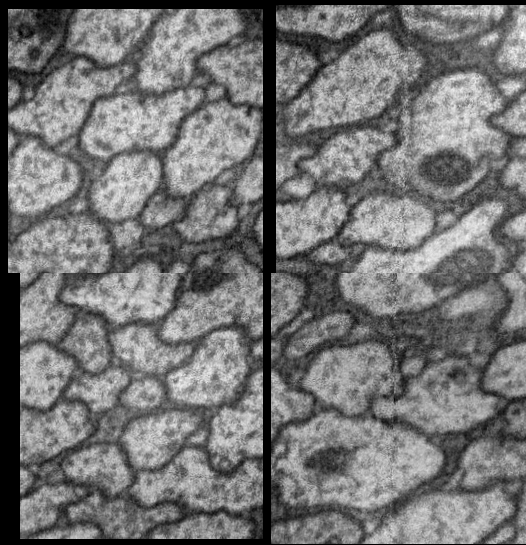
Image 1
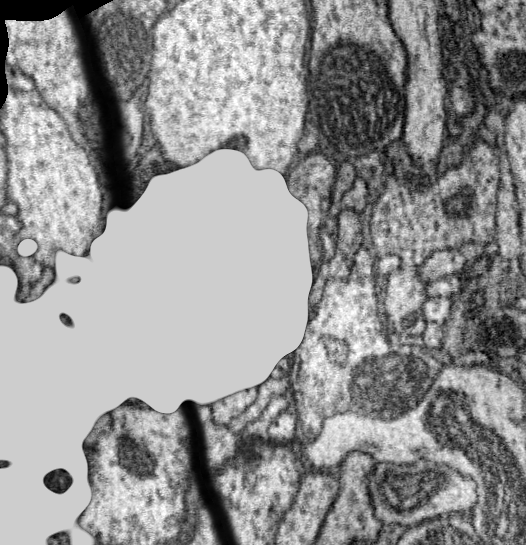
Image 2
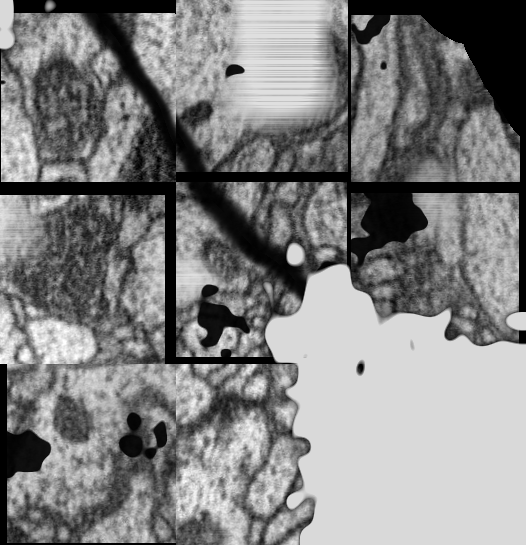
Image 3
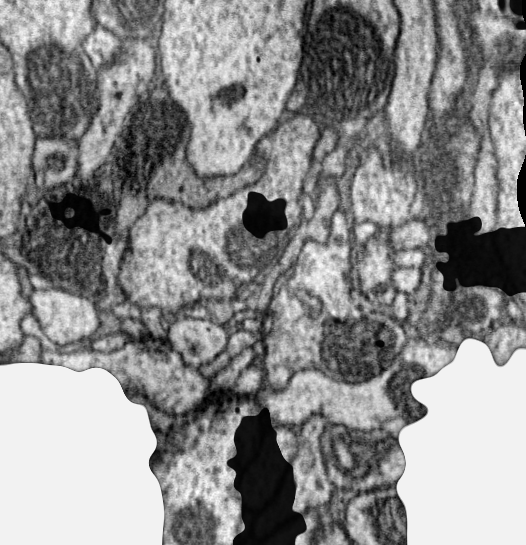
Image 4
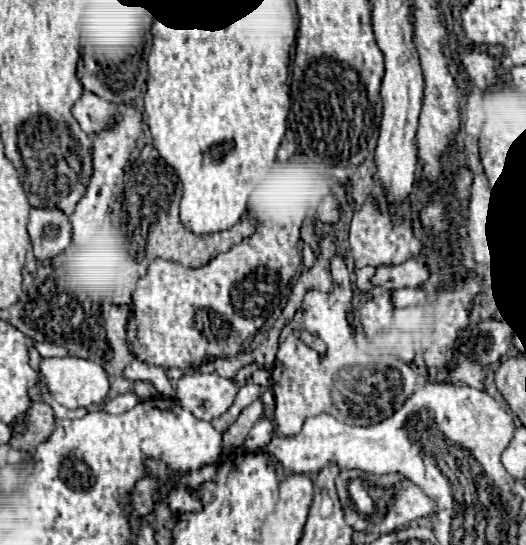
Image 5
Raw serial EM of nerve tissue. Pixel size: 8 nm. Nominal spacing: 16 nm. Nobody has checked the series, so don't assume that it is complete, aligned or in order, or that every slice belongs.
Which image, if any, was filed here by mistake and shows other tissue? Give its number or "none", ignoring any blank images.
1

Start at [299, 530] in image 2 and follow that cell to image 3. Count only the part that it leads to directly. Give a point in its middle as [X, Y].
[270, 489]

